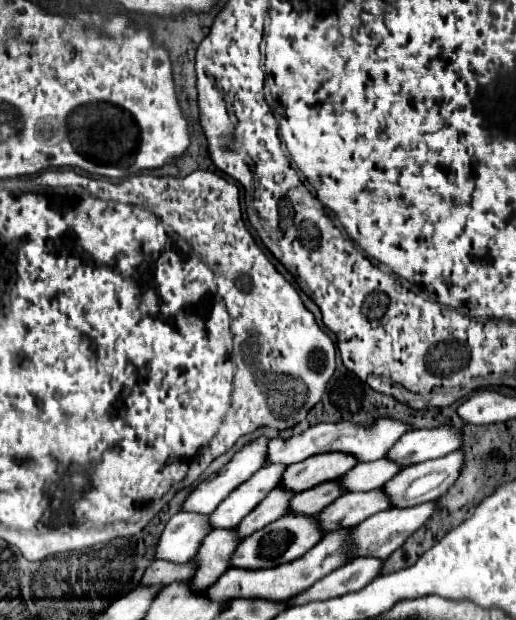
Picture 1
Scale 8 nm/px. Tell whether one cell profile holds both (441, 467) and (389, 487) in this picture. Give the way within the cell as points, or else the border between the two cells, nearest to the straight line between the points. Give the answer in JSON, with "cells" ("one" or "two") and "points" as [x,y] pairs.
{"cells":"one","points":[[432,467]]}

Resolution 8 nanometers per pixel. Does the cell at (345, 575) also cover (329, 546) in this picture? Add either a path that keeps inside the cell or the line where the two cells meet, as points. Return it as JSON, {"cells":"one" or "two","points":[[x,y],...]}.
{"cells":"two","points":[[289,601],[291,597],[304,592],[305,589],[310,588],[318,580],[328,576],[328,574],[337,570],[340,566],[349,564],[355,557]]}

